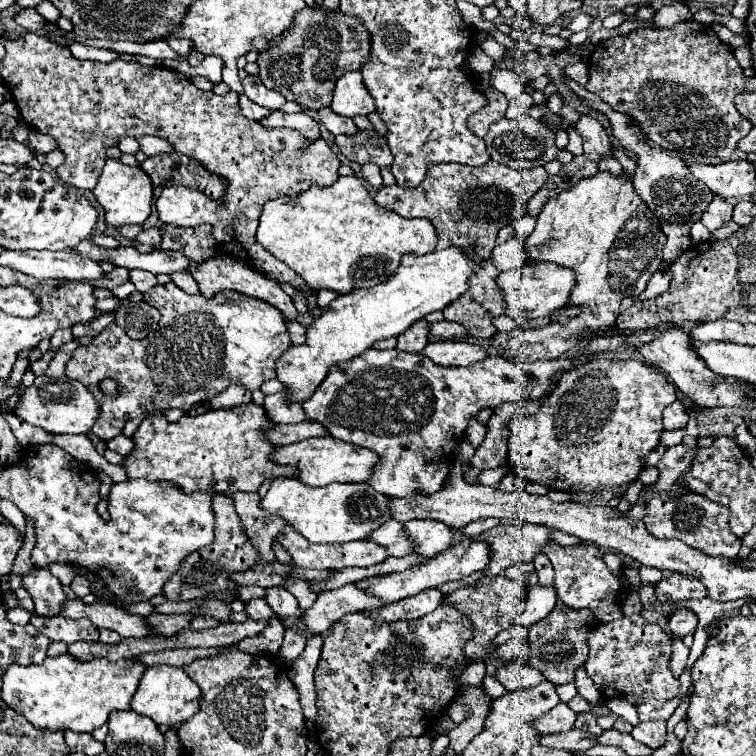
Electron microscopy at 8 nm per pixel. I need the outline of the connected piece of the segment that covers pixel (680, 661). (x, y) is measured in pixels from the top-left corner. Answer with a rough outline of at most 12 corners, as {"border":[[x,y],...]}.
{"border":[[675,638],[671,670],[675,676],[687,666],[689,648]]}

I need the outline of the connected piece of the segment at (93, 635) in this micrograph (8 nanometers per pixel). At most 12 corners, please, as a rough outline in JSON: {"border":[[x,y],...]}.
{"border":[[33,616],[31,624],[49,640],[73,644],[97,640],[87,618]]}

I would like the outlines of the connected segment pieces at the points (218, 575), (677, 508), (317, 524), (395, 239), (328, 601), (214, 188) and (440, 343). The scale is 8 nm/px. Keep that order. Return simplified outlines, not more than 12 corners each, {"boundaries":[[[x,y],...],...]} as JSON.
{"boundaries":[[[213,494],[215,542],[189,554],[163,596],[237,598],[231,574],[261,560],[227,494]],[[701,494],[649,498],[645,528],[735,558],[727,508]],[[275,478],[261,506],[315,544],[365,540],[393,518],[367,482]],[[339,176],[267,202],[257,240],[311,290],[387,280],[433,252],[427,218]],[[357,584],[319,594],[305,610],[311,632],[323,634],[349,612],[385,604]],[[177,152],[155,154],[141,166],[155,196],[165,186],[189,186],[223,196],[223,178]],[[437,340],[423,350],[439,366],[471,366],[487,350],[467,340]]]}

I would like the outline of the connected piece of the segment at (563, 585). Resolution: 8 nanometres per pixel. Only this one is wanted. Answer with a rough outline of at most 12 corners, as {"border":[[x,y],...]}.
{"border":[[553,544],[555,590],[601,622],[623,616],[621,580],[593,544]]}

